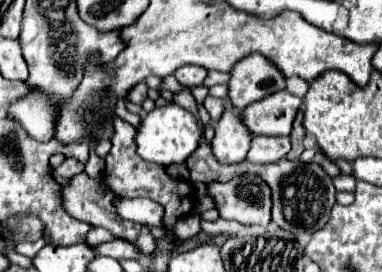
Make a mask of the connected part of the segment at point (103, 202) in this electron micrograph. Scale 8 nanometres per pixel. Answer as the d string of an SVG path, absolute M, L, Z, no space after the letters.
M82 172L82 174L76 174L74 178L70 178L70 184L68 184L68 186L62 186L62 204L64 204L64 210L66 210L70 216L74 216L74 218L78 218L78 220L82 220L82 222L88 222L88 224L92 224L92 226L102 226L102 228L110 230L114 236L136 244L144 254L154 252L154 236L148 232L146 226L136 224L136 222L130 222L130 220L122 220L122 218L116 214L114 206L112 206L112 200L114 200L114 198L116 198L116 196L114 196L112 190L102 182L102 178L94 180L94 178L90 178L88 174L84 174L84 172Z

